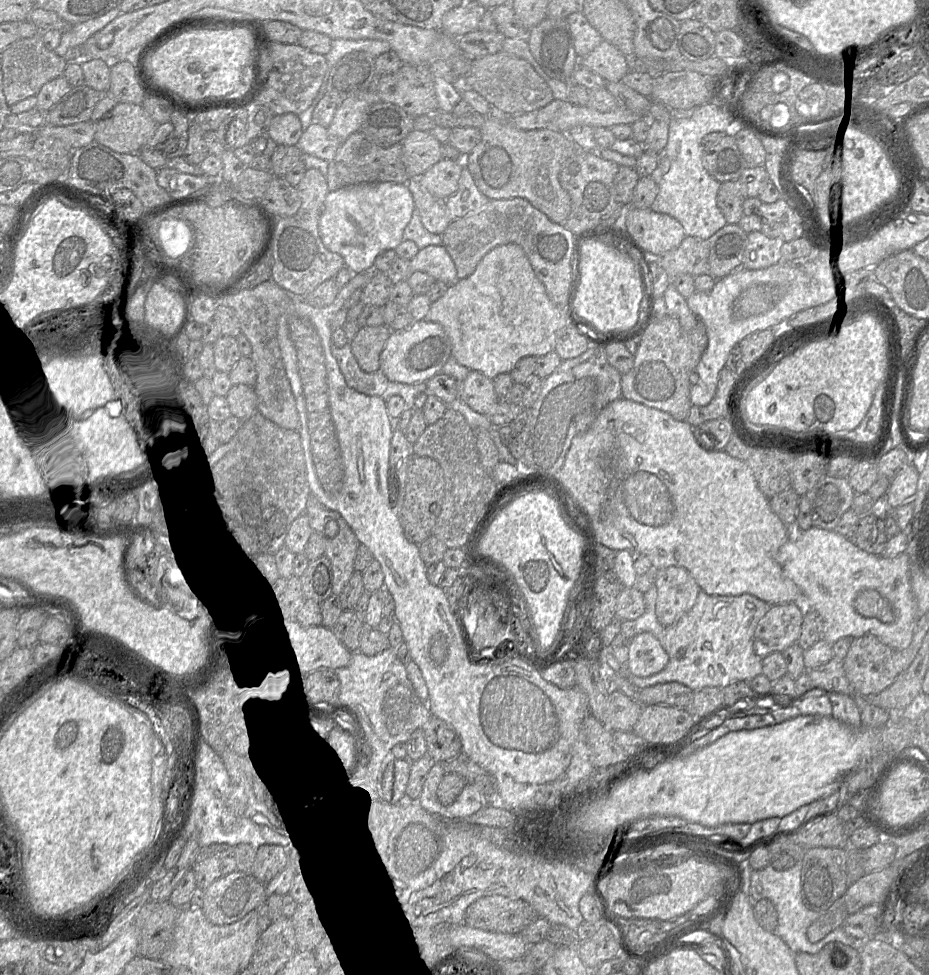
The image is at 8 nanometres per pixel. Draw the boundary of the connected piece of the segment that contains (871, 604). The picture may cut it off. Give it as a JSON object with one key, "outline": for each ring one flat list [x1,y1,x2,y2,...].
{"outline":[[875,589,859,591,853,606,856,612,865,618,876,618,882,623,892,623,895,620,893,606]]}

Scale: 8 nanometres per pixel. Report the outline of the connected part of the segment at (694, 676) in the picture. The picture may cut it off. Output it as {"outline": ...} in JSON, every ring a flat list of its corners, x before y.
{"outline":[[652,585,644,593,645,612,635,622,635,634,652,633,669,656,665,668,649,677,637,677,628,668,628,646,620,646,616,655,608,653,599,642,599,662,625,677,638,689,657,684,677,682,692,691,705,687,722,688,733,682,750,680,761,674,761,658,753,649,753,636,760,619,770,605,749,594,738,596,708,595,700,590,694,606,678,621,668,627,660,624,656,616,657,589]]}

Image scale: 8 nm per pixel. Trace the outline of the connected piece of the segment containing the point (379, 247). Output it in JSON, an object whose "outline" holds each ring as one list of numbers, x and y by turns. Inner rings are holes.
{"outline":[[365,183,329,191,318,221,319,237,330,252,341,256,344,268,352,275,369,272,373,269,374,261,380,253,394,251,402,242,403,231,414,209,413,198,406,184]]}

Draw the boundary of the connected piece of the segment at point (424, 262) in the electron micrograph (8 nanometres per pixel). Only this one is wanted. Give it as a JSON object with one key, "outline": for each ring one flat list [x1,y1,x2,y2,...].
{"outline":[[442,245,427,246,420,249,409,260,409,266,411,273,416,271,424,272,433,277,435,281,446,285,452,285,459,280,455,264]]}

